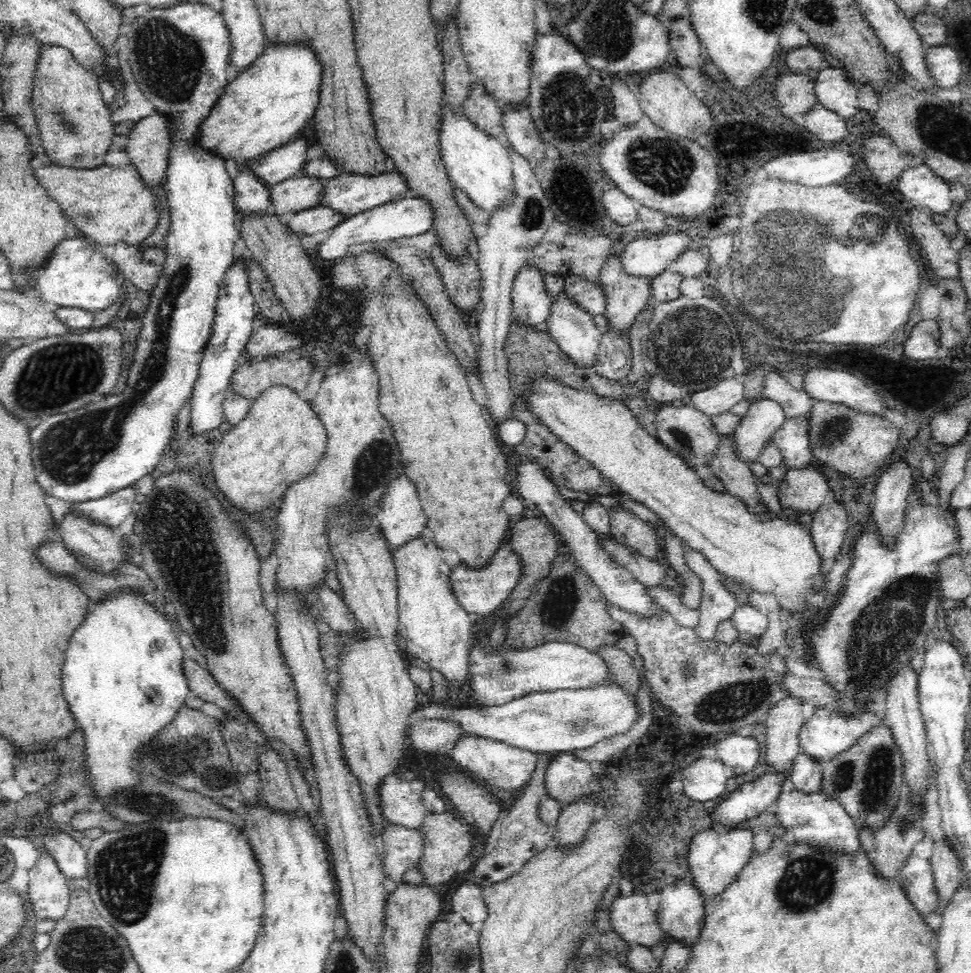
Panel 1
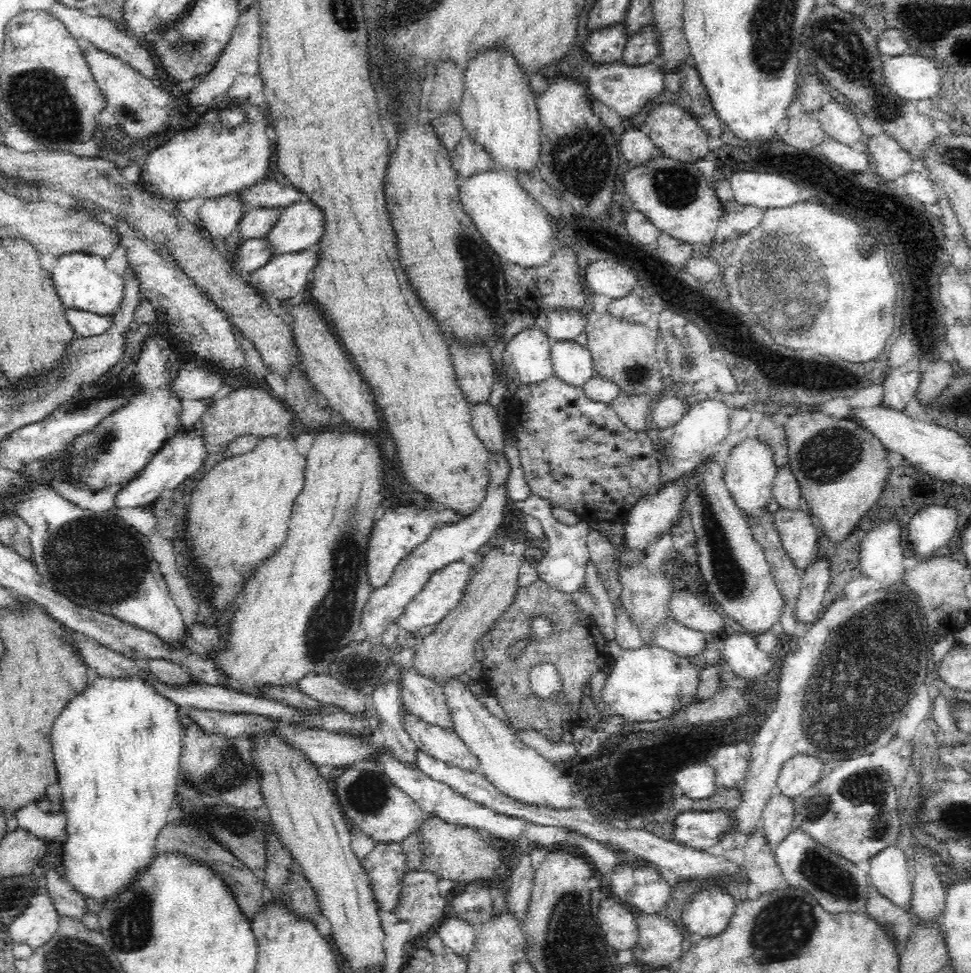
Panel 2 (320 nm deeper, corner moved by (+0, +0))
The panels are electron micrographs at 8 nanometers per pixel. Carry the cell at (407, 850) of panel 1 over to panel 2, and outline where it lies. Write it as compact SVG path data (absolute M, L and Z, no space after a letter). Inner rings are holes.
M376 842L372 852L361 861L379 910L392 912L398 904L406 876L406 861L403 847L394 842Z

